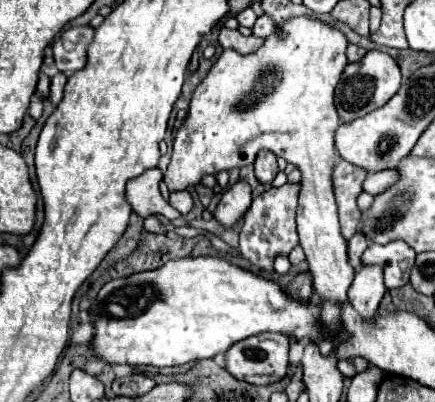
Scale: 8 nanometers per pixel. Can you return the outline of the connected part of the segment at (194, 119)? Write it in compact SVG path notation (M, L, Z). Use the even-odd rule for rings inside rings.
M294 17L276 27L276 33L266 37L264 45L250 55L240 55L232 49L222 51L214 67L208 71L204 81L196 87L190 101L188 117L180 125L174 137L174 151L170 165L164 173L164 183L170 191L188 191L198 185L202 177L216 175L220 171L230 171L234 167L252 165L258 151L272 151L276 157L284 157L288 163L294 163L302 171L302 193L296 211L296 225L300 235L300 247L306 253L308 271L312 277L312 287L316 299L320 299L320 325L328 331L330 339L338 345L344 337L340 327L340 305L348 301L346 291L354 279L354 267L348 261L346 241L340 233L338 211L332 193L332 165L336 161L334 131L338 129L338 115L334 107L334 89L344 71L346 59L346 37L320 21L310 17ZM278 31L284 31L288 37L278 39Z

